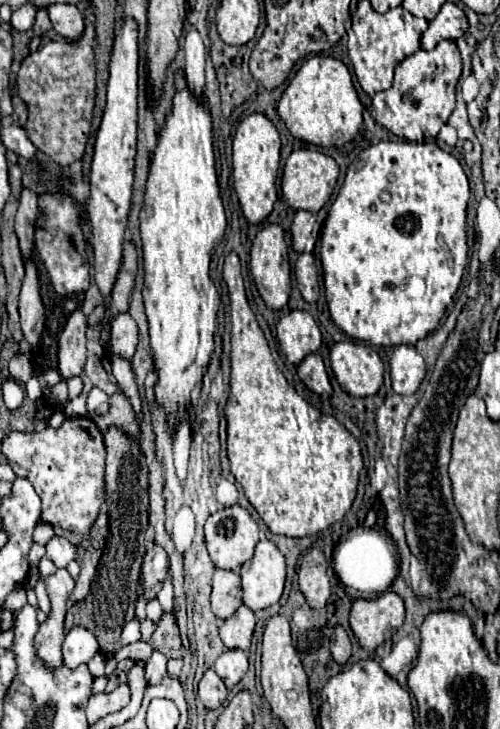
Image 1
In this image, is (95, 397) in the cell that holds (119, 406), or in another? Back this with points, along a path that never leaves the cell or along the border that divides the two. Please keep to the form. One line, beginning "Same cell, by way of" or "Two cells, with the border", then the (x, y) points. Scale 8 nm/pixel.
Two cells, with the border (93, 418), (100, 418), (101, 416), (107, 415), (109, 413), (110, 396)

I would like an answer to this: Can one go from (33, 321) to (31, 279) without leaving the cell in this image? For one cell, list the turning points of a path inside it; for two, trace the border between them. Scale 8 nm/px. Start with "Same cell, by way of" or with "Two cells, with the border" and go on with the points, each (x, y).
Same cell, by way of (32, 300)

